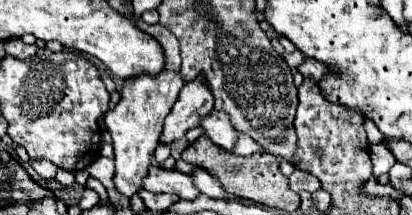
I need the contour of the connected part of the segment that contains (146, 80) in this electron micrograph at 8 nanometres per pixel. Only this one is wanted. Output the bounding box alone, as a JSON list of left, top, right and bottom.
[106,71,184,197]

